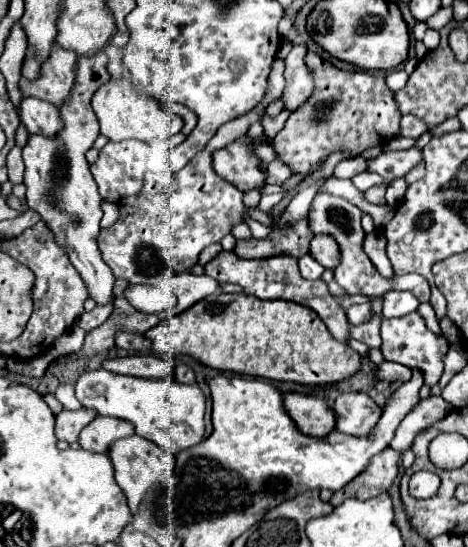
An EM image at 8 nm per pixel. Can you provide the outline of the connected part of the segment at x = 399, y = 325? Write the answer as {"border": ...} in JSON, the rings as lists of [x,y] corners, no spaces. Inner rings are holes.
{"border":[[[418,311],[409,313],[405,317],[395,319],[383,319],[381,321],[381,351],[385,355],[385,361],[395,361],[401,365],[407,365],[411,369],[419,369],[425,377],[425,385],[433,387],[443,375],[443,357],[449,351],[449,341],[443,334],[434,334],[427,328],[423,317]]]}

